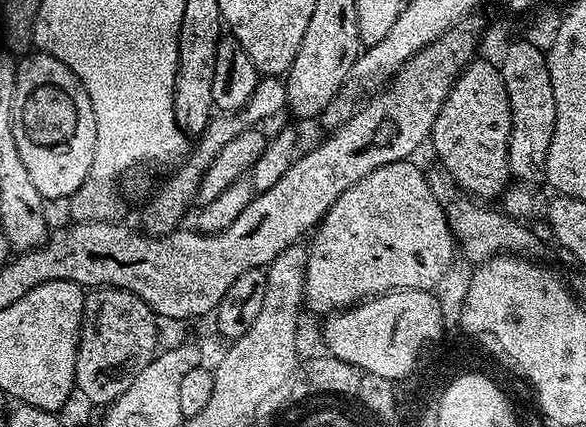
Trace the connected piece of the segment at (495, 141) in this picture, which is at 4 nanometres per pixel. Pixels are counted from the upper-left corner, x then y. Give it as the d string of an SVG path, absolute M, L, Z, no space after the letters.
M476 58L463 69L463 73L449 90L441 106L441 114L437 114L437 122L433 122L433 130L429 137L430 147L435 147L435 156L443 163L440 164L442 171L454 180L456 188L491 202L494 196L495 199L502 197L512 183L507 153L510 133L509 94L505 90L502 71L496 65L494 68L489 61Z

